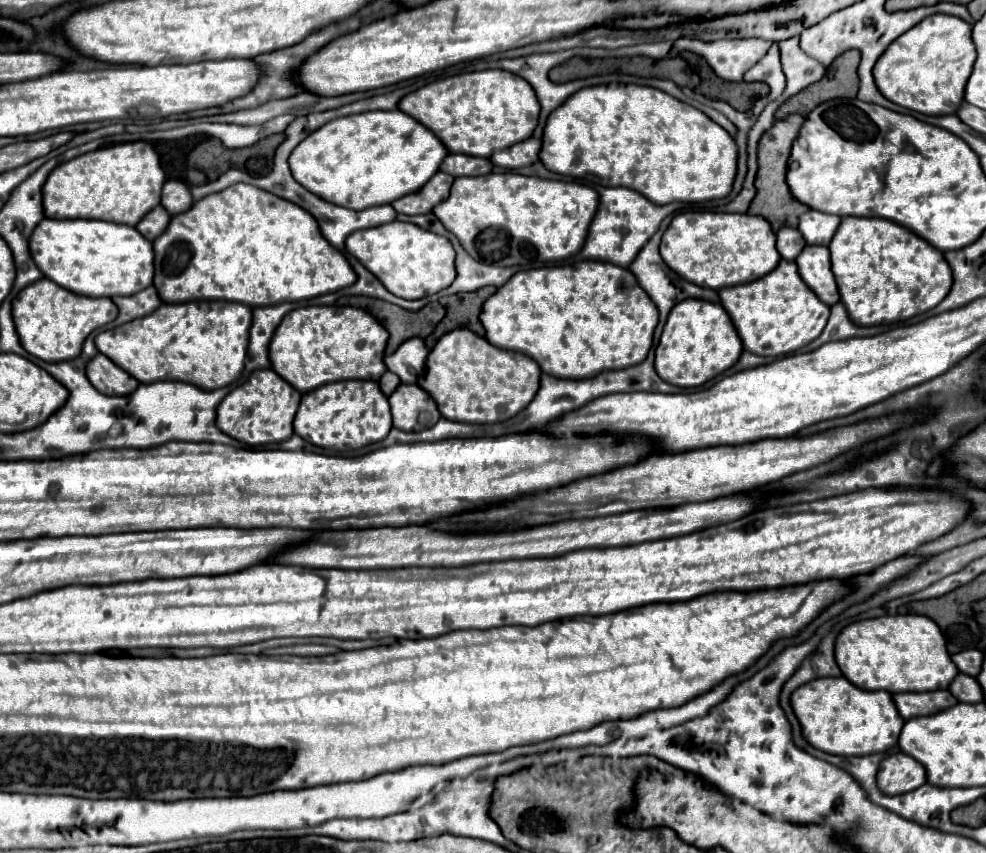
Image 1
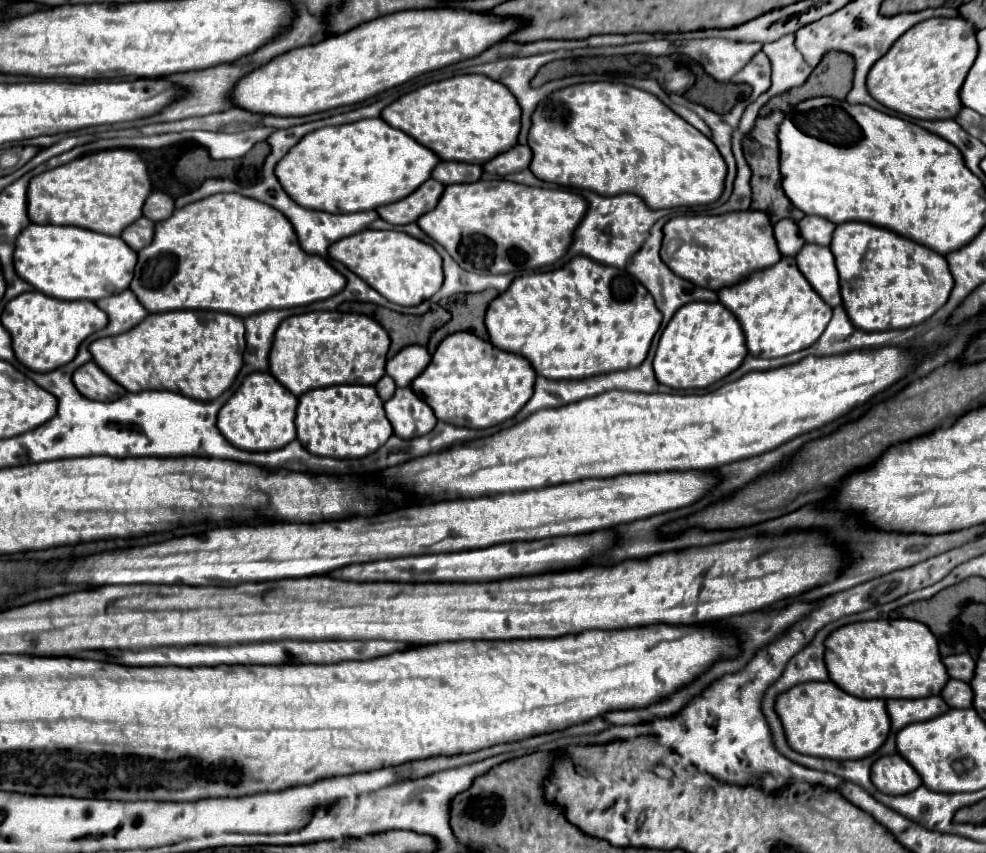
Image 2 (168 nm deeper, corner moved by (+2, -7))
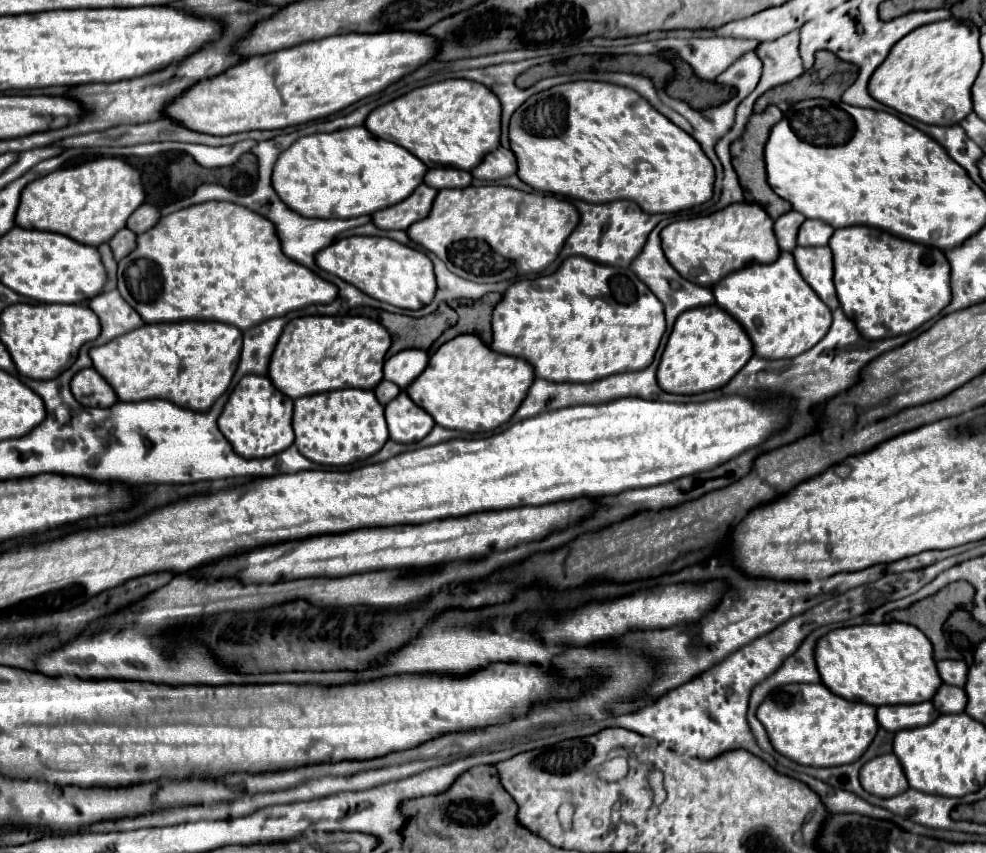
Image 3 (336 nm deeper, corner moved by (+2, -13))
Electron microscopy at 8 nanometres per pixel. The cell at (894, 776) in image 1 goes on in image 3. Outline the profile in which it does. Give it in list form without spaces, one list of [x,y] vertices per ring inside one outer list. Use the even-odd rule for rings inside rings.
[[[894,754],[876,756],[860,770],[862,788],[880,798],[892,798],[910,788],[906,774]]]

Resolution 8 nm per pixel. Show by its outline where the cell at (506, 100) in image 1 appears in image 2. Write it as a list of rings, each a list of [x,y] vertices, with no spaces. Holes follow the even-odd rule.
[[[482,74],[426,84],[386,106],[380,118],[430,148],[440,160],[462,160],[468,164],[484,164],[496,154],[510,150],[518,142],[520,132],[520,106],[516,98],[504,84]]]

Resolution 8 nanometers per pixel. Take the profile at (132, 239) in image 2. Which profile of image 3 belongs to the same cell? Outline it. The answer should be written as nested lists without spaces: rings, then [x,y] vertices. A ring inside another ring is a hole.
[[[122,228],[118,234],[114,234],[114,238],[110,240],[110,246],[112,246],[114,258],[122,260],[136,248],[136,234],[128,228]]]

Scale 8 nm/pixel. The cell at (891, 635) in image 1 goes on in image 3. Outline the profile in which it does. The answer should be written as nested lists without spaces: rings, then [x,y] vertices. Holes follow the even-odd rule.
[[[902,622],[832,630],[816,644],[816,664],[828,690],[846,700],[872,706],[926,702],[942,686],[930,640],[916,626]]]

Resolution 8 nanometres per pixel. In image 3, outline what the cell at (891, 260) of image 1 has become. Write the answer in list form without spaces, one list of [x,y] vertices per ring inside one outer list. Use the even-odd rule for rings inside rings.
[[[868,226],[838,228],[830,238],[834,254],[834,286],[840,306],[868,340],[908,334],[948,306],[950,264],[944,252],[896,238]]]

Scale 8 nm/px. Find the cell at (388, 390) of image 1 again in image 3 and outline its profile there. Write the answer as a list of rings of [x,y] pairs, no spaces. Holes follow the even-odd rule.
[[[382,380],[382,382],[374,388],[374,394],[376,394],[376,398],[378,398],[378,402],[380,402],[382,406],[386,406],[390,400],[394,400],[394,398],[398,396],[398,392],[400,392],[400,388],[398,388],[394,382],[388,382],[388,380]]]

